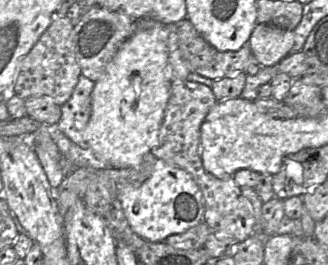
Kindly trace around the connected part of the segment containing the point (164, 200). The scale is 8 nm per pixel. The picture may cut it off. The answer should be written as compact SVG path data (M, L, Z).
M158 159L155 162L151 175L140 185L118 185L116 199L120 202L121 208L133 232L150 242L164 242L167 237L185 233L203 221L204 199L198 184L188 172L168 164L162 159Z

